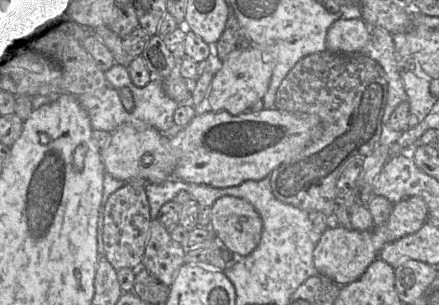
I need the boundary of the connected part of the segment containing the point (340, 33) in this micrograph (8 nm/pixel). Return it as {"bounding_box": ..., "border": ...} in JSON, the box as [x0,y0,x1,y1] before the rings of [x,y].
{"bounding_box":[327,18,369,53],"border":[[[361,18],[339,19],[327,31],[327,50],[359,53],[368,43],[369,33]]]}

